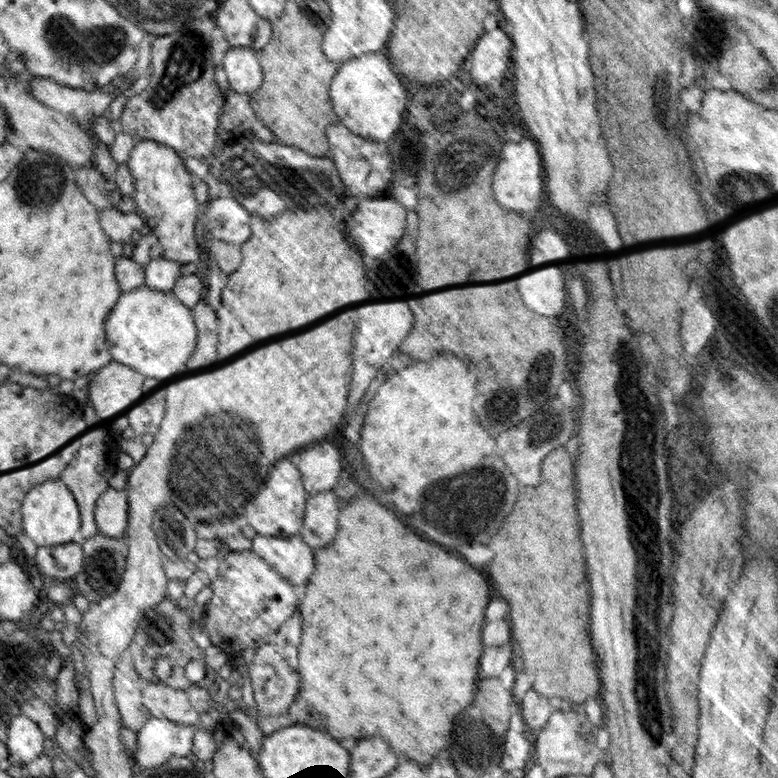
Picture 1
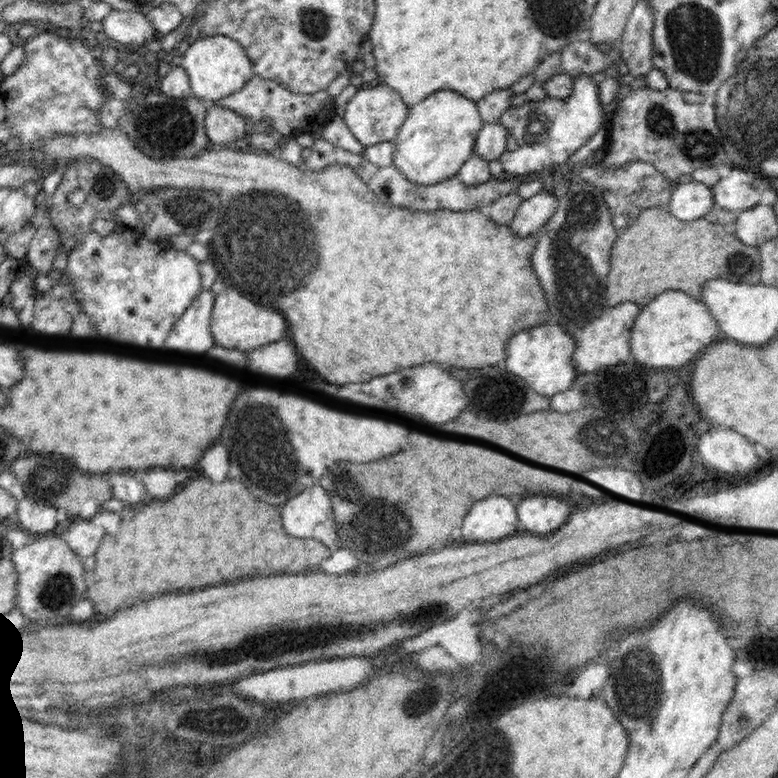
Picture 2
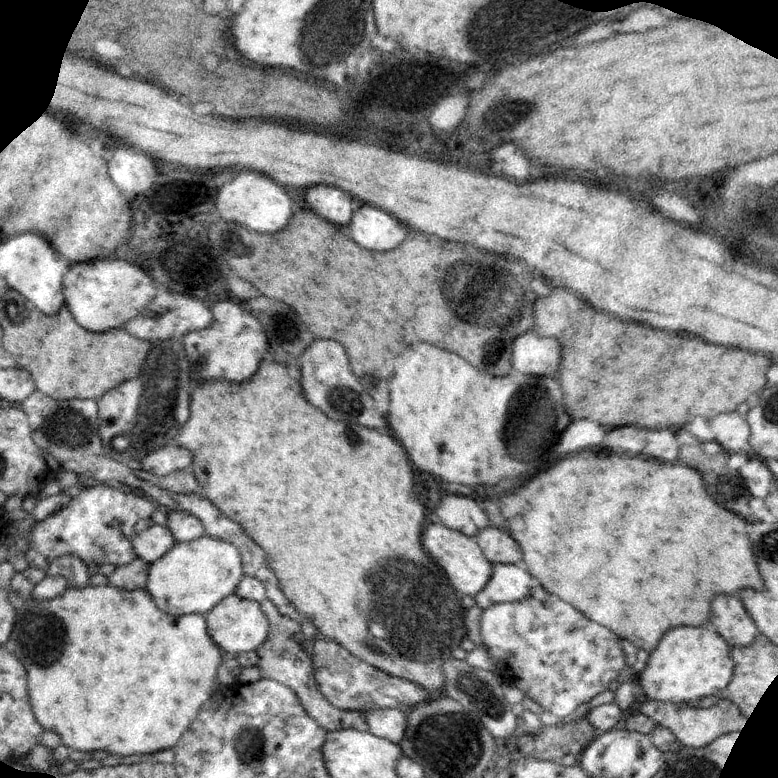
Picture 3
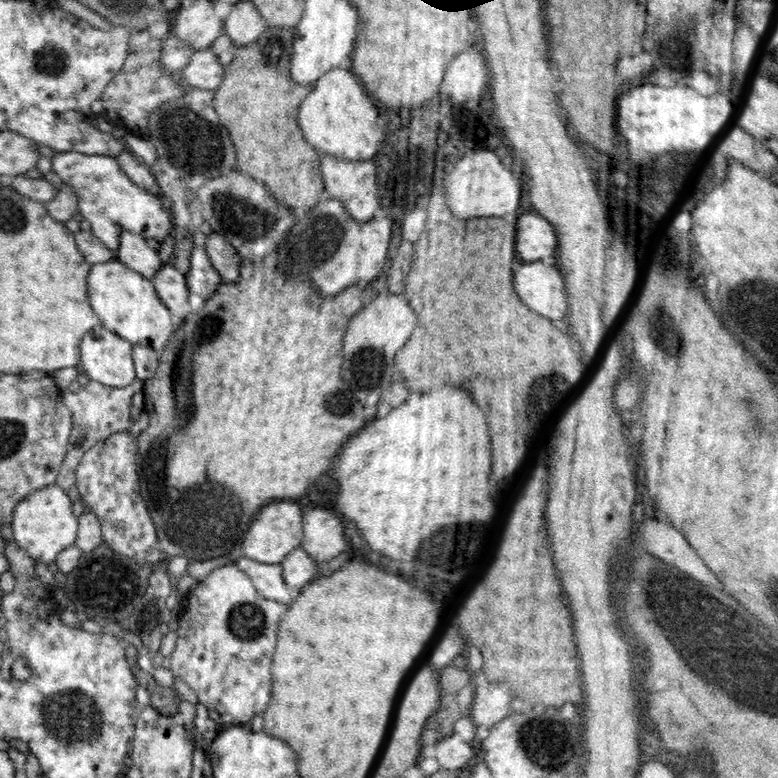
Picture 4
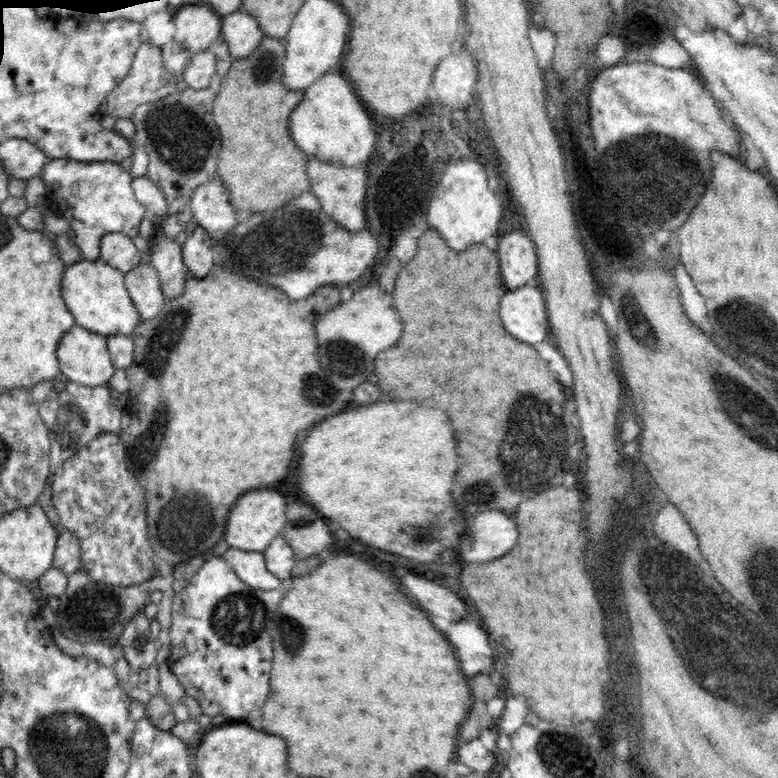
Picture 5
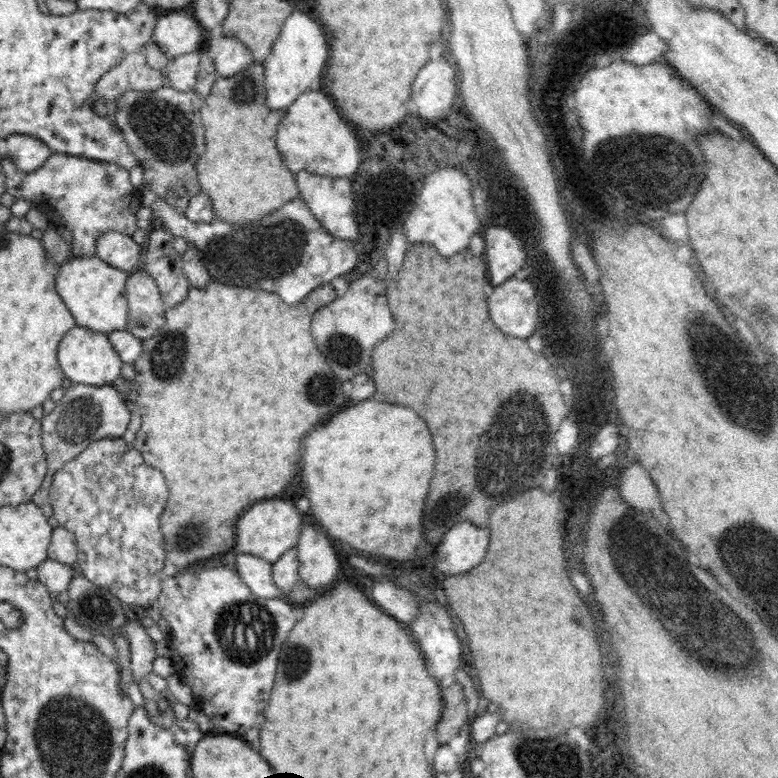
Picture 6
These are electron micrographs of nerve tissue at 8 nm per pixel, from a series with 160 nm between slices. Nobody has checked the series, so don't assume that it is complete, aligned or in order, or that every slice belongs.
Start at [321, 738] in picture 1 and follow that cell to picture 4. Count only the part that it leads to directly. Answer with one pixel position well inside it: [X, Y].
[258, 772]

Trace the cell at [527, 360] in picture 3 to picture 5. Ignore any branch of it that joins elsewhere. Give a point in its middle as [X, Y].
[492, 535]

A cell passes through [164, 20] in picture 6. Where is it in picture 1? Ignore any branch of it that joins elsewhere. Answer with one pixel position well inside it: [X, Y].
[238, 20]

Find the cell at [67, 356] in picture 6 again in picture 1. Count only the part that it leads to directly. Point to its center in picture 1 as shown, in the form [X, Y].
[116, 392]

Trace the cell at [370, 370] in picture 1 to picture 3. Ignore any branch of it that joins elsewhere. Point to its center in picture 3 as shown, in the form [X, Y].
[331, 386]

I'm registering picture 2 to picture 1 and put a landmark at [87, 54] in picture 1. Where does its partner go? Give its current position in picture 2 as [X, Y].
[688, 49]

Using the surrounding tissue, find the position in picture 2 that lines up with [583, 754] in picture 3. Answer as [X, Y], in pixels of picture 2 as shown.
[42, 194]

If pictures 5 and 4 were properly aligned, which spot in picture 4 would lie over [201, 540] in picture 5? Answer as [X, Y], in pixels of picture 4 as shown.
[211, 545]

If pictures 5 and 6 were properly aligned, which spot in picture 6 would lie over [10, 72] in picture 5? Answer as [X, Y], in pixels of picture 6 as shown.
[3, 61]

